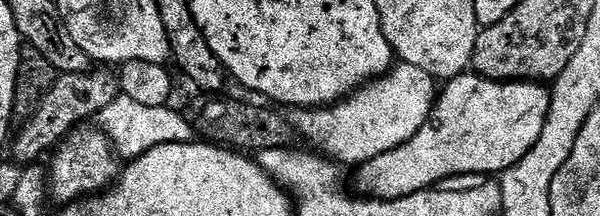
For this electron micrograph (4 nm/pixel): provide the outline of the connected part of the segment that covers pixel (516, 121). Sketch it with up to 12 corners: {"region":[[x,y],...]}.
{"region":[[447,79],[427,124],[355,171],[394,200],[500,176],[542,136],[551,89]]}

